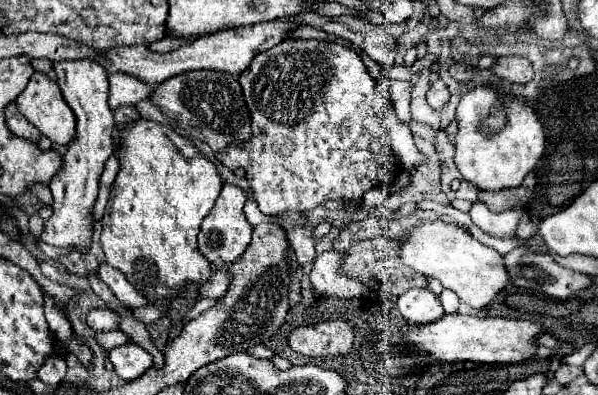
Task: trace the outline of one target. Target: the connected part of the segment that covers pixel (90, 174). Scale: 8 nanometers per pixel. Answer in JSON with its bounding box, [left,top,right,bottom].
[41,59,113,253]

